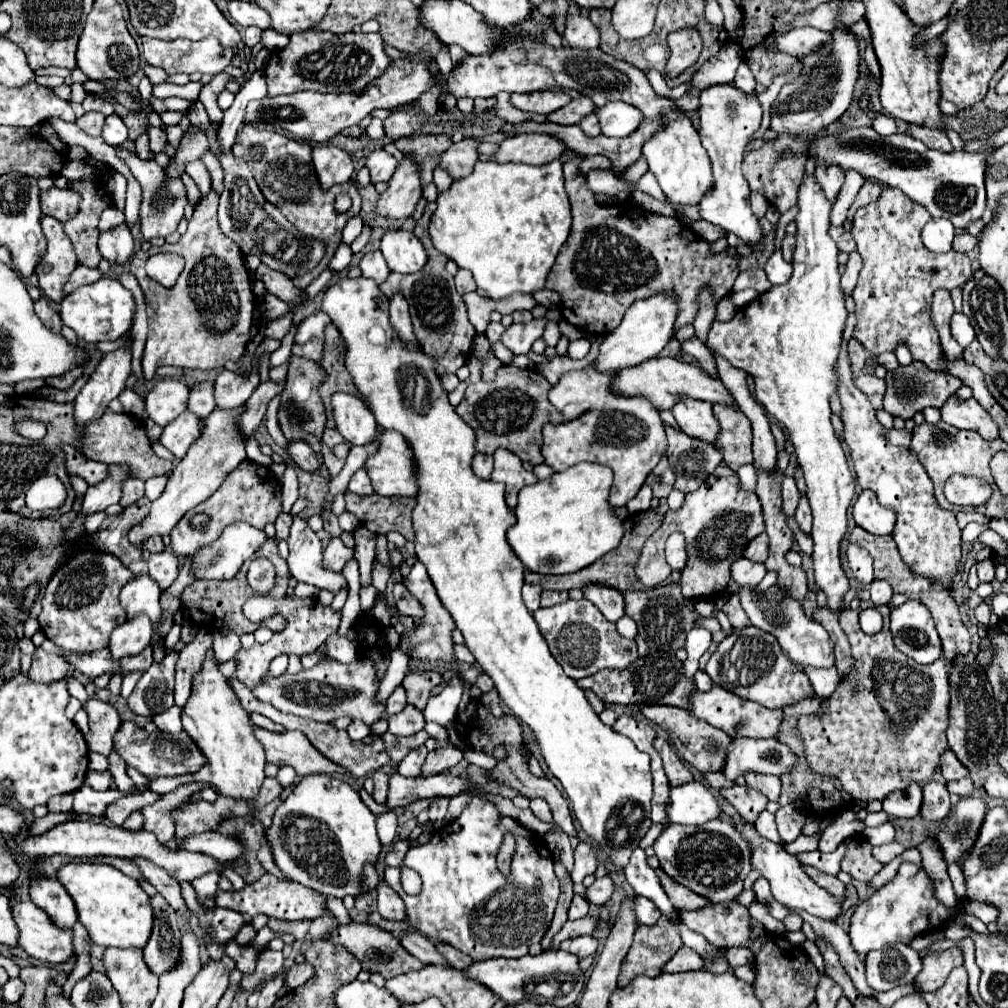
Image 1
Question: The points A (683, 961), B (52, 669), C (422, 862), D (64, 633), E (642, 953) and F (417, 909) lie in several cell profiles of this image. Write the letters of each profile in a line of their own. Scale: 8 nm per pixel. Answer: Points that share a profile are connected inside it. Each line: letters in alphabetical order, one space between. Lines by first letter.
A
B
C F
D
E

